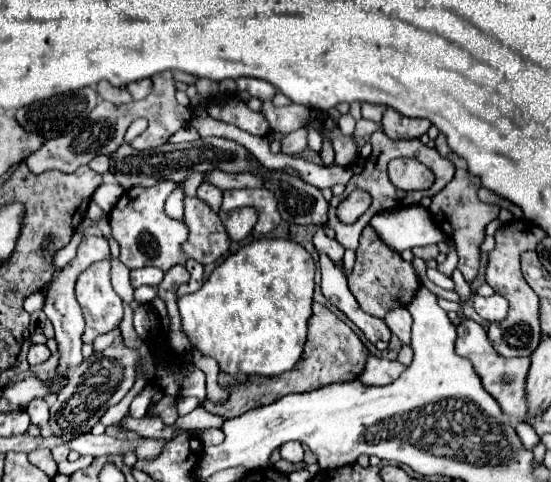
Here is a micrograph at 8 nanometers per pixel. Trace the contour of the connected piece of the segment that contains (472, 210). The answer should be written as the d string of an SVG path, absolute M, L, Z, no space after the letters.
M439 134L437 140L435 140L435 150L451 160L457 168L453 180L437 194L433 196L433 202L429 206L429 212L435 216L435 222L439 224L439 228L457 244L457 252L459 252L459 260L465 262L465 266L459 266L463 278L471 284L475 280L475 276L479 274L479 260L481 260L481 244L483 244L483 238L485 238L485 226L497 218L499 214L499 206L493 206L493 204L483 204L479 198L477 198L477 180L471 178L467 174L467 164L465 160L461 160L445 142L445 136Z

